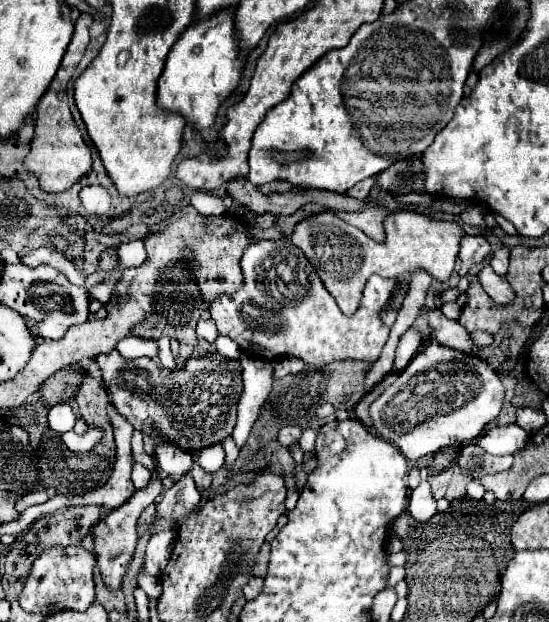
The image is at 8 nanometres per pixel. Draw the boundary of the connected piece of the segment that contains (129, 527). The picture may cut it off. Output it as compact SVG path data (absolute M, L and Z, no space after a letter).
M159 474L151 476L151 482L147 488L143 490L137 490L135 496L125 502L123 506L119 506L117 510L109 512L103 520L99 520L95 526L93 526L93 540L95 540L95 554L97 554L97 564L99 564L99 570L101 570L101 578L105 582L105 586L109 590L121 590L121 582L123 582L123 576L129 568L129 562L133 558L133 552L135 552L135 544L137 544L137 532L135 532L135 524L137 524L137 518L139 514L157 500L157 496L161 494L161 478Z

